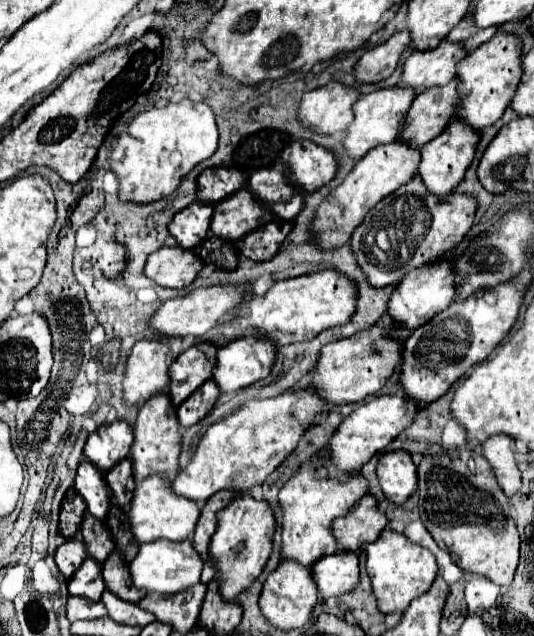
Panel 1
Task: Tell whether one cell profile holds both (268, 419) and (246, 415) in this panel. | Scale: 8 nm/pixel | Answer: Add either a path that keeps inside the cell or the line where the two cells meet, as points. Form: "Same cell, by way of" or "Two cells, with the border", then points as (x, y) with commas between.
Same cell, by way of (257, 419)

